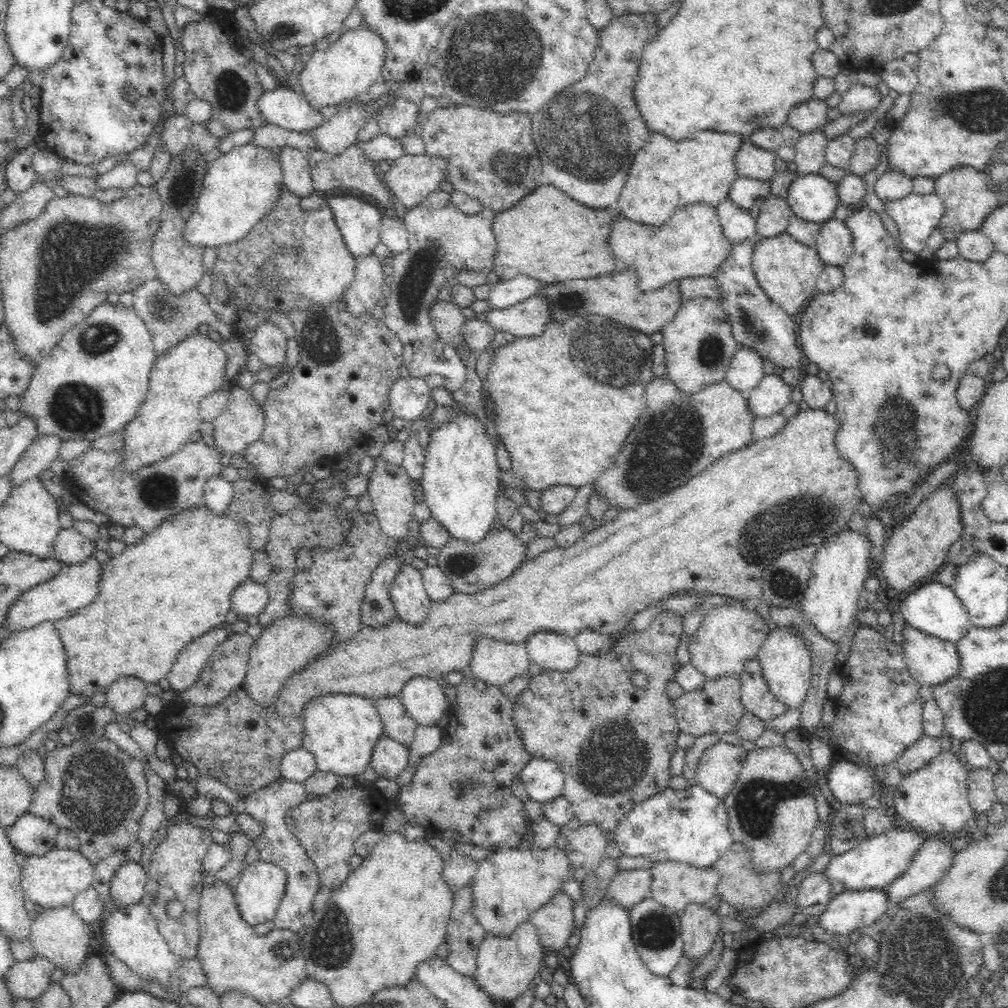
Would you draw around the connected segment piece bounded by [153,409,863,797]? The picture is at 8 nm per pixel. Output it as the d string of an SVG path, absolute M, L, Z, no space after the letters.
M807 409L800 411L794 417L786 420L786 426L784 426L780 432L774 434L774 436L769 436L768 438L760 439L753 443L751 442L735 452L730 452L722 456L709 468L706 468L706 471L702 472L702 474L691 477L682 487L674 488L674 490L666 492L665 495L658 496L658 499L654 498L654 500L648 500L646 504L638 504L636 507L622 509L615 520L608 520L604 526L600 526L592 530L592 532L584 534L572 546L568 548L557 546L541 552L531 560L526 560L522 566L515 569L514 574L511 574L506 580L495 584L495 586L486 588L485 591L478 592L478 594L461 594L460 592L455 592L449 598L446 598L446 600L431 602L428 616L417 625L406 623L402 621L402 619L397 618L396 620L377 627L362 626L351 639L340 641L337 645L326 649L305 667L298 669L293 675L290 675L289 679L286 679L282 685L281 691L277 692L277 697L273 700L273 703L265 707L258 705L258 703L244 691L242 685L236 687L224 700L212 706L198 706L188 704L182 700L164 705L163 709L153 718L155 721L154 730L157 732L158 739L165 739L169 743L176 759L181 759L182 762L192 762L199 770L200 775L212 776L212 778L216 778L216 780L224 783L240 796L246 797L251 792L263 789L280 777L280 760L282 760L282 756L286 755L287 752L302 747L302 712L304 712L306 704L317 696L342 693L373 698L398 697L402 687L416 676L425 676L429 679L442 681L449 672L456 670L462 671L465 666L469 666L472 648L474 648L476 640L482 638L482 636L489 636L490 638L495 638L508 644L519 645L525 643L526 640L536 632L552 631L574 637L578 635L578 632L582 632L584 628L589 628L589 630L608 637L630 627L630 622L632 622L636 612L640 612L647 607L658 606L658 604L667 597L704 595L725 596L731 597L734 600L762 600L762 571L774 560L774 557L786 549L805 544L820 546L825 540L828 540L830 536L834 536L834 534L838 534L838 532L842 532L842 530L846 530L850 524L850 516L854 516L852 511L857 510L859 501L863 499L862 493L860 493L858 489L858 475L856 475L852 465L838 455L838 450L835 445L835 436L837 435L838 427L839 422L835 414L828 414L824 409Z

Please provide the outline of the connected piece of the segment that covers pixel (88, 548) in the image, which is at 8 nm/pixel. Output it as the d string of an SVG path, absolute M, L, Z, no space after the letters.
M62 528L52 543L52 554L64 565L85 561L94 552L92 541L87 540L76 528Z

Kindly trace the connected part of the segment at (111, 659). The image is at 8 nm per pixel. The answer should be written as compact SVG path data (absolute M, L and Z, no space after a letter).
M202 505L200 507L190 507L184 509L182 514L172 520L164 520L158 524L157 528L140 542L140 544L127 545L122 554L112 555L107 563L102 565L102 578L100 578L100 588L98 597L85 608L78 609L73 615L64 619L54 621L54 627L58 629L58 634L64 649L66 649L66 668L68 679L70 679L70 694L83 694L86 700L95 692L108 692L110 685L119 676L134 676L142 679L147 685L157 684L162 678L167 678L178 653L189 643L202 636L205 632L225 624L226 614L231 611L231 595L244 580L250 579L250 568L252 568L252 558L254 551L250 548L250 530L247 523L239 519L238 516L231 516L226 510L224 514L213 514L212 509Z

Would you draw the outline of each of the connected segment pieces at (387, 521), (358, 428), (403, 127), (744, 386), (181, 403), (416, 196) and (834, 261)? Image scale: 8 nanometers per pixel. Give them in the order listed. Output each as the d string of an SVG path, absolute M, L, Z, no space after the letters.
M381 456L376 458L375 471L370 474L367 492L374 503L374 514L379 521L383 534L392 538L397 544L407 538L410 522L414 520L415 505L414 482L409 478L402 466L395 466L385 462Z
M343 294L324 307L288 309L287 316L295 328L299 360L290 371L286 384L267 394L262 405L264 430L260 438L243 452L245 466L253 468L262 481L275 476L287 479L300 470L309 472L314 465L322 465L324 459L338 457L360 440L368 438L370 432L383 423L382 414L391 408L390 387L400 378L400 366L403 366L402 341L388 328L384 318L375 318L372 311L360 316L352 315Z
M399 97L394 101L394 107L380 114L377 124L380 132L395 139L400 139L406 132L413 132L419 127L421 108L413 101Z
M739 347L726 371L725 379L732 388L748 394L758 386L764 375L762 355L752 348Z
M194 331L186 336L178 344L171 346L164 354L157 355L152 370L150 371L149 390L143 400L136 416L123 428L124 440L122 444L123 468L125 472L136 472L141 467L158 463L168 456L174 455L181 449L191 436L198 430L202 417L200 417L199 406L201 400L211 392L220 391L227 380L226 374L226 353L222 344L210 339L208 335Z
M426 153L421 155L404 154L390 162L390 169L384 173L384 180L388 189L408 210L426 200L426 196L432 194L432 192L438 191L440 182L446 181L446 172L448 172L448 163L442 157L430 156Z
M832 217L821 223L814 246L824 263L840 267L853 256L852 231L845 221Z

